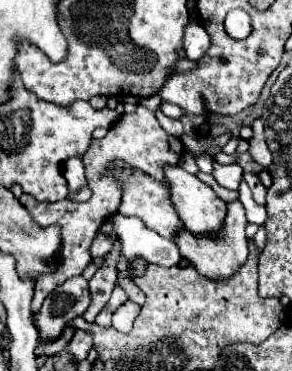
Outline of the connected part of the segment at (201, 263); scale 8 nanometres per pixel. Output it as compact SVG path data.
M237 200L237 202L227 204L227 212L223 228L221 228L219 242L217 240L209 240L207 236L191 234L187 230L179 230L179 234L175 234L175 238L173 238L173 242L179 248L179 254L185 260L189 260L203 276L207 276L211 280L213 278L227 278L227 276L231 276L247 260L247 234L245 234L247 220L245 220L245 210L243 210L241 202Z

